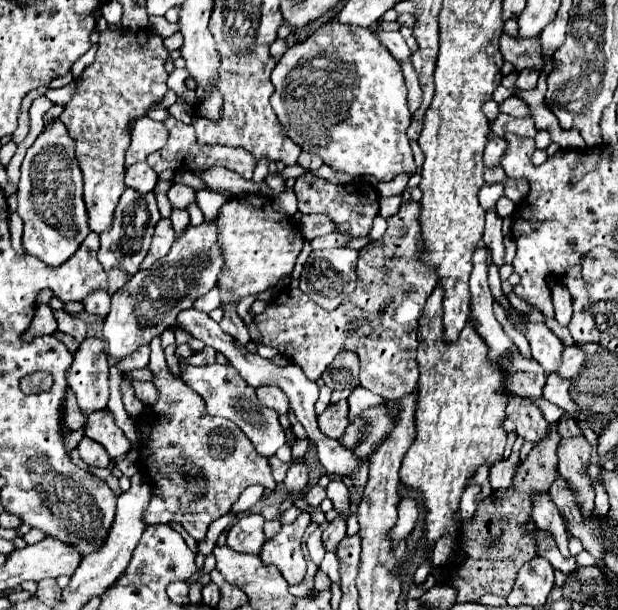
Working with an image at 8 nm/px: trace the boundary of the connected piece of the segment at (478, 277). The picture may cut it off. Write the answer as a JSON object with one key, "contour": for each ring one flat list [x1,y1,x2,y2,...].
{"contour":[[485,247,477,249,473,253,473,271,471,271,469,287,471,287,471,323,473,323,475,331,477,331,477,335,485,341,485,345,489,349,487,359,491,363,495,363,503,373,507,373,505,383,507,383,507,389,513,395,539,399,541,391,543,391,543,385,545,385,545,371,543,371,543,367,539,367,539,363,535,363,535,359,525,357,515,347,515,343,507,337,507,333,503,331,501,323,493,315,493,307,491,307,493,305,493,295,491,295,491,289,489,289,489,283,487,283,487,249]]}

